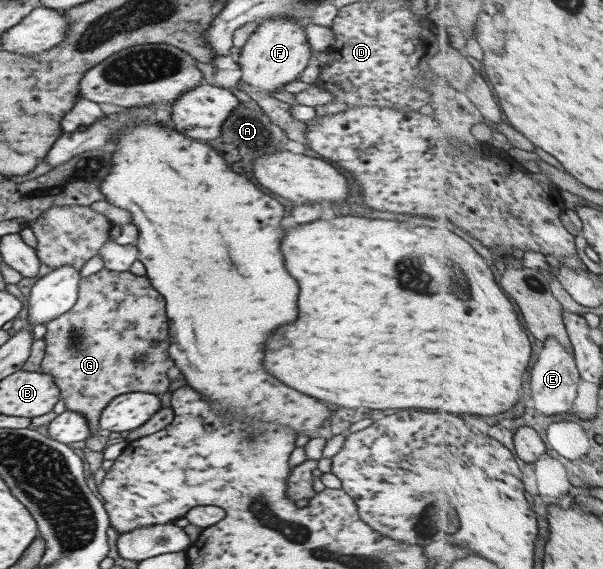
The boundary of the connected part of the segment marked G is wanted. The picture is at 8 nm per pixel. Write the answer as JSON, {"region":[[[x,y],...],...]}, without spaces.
{"region":[[[102,268],[94,274],[81,277],[74,305],[46,322],[43,336],[45,348],[39,371],[51,375],[66,410],[82,414],[93,433],[98,428],[104,406],[117,395],[135,391],[160,395],[167,390],[166,371],[173,363],[166,355],[166,327],[164,301],[145,276],[136,276],[128,271],[110,272]]]}

